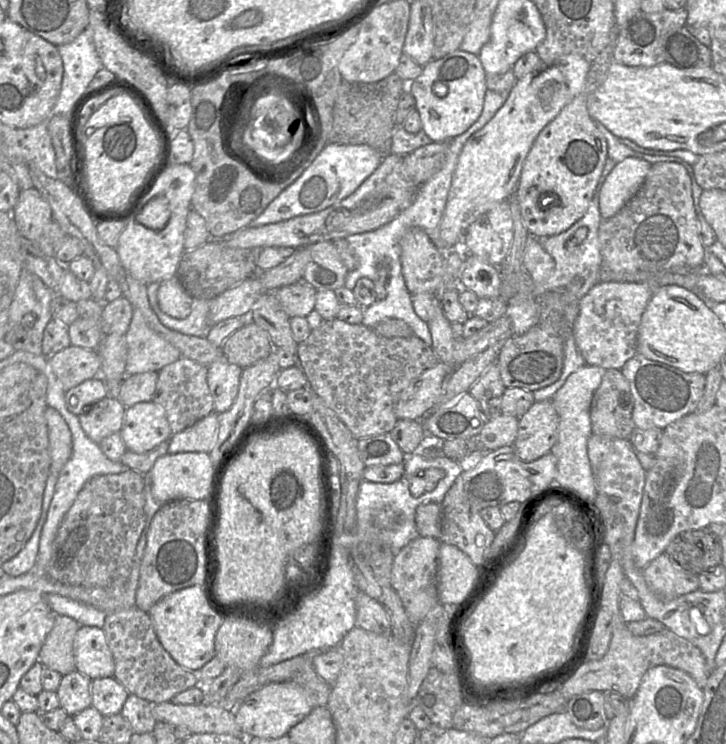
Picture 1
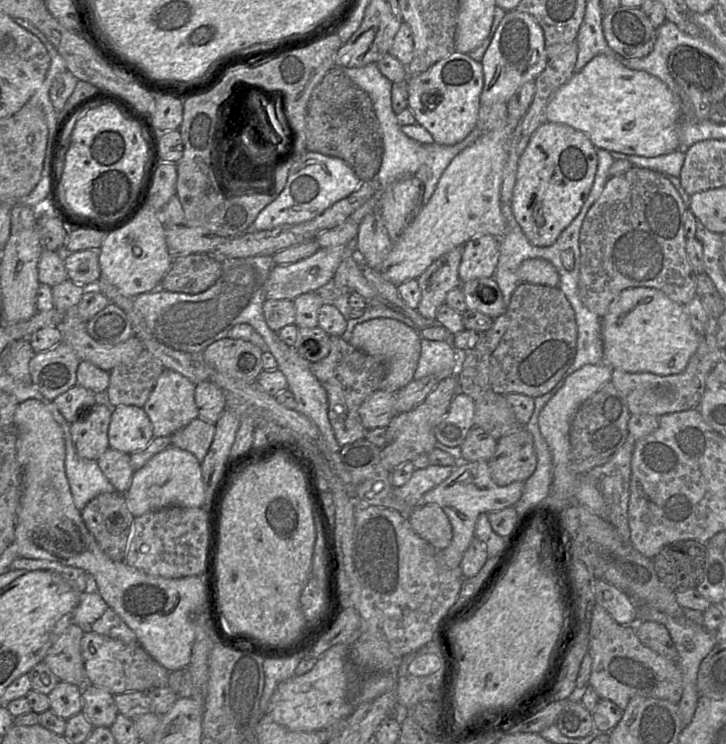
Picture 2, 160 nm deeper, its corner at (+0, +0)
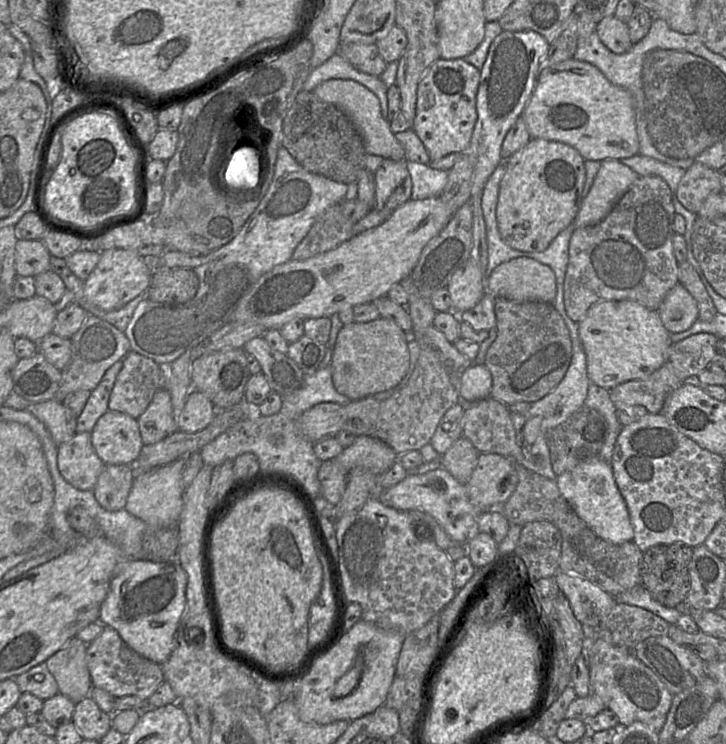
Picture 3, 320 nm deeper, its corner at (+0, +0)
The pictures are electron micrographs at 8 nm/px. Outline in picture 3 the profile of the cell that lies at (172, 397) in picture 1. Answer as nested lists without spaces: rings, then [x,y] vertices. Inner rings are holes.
[[[166,388],[156,391],[137,422],[144,446],[155,444],[177,431],[171,395]]]

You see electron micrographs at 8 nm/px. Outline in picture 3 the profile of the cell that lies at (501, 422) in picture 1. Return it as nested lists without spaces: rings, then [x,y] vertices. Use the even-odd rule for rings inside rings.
[[[461,436],[441,456],[441,464],[458,482],[466,484],[478,462],[480,452]]]

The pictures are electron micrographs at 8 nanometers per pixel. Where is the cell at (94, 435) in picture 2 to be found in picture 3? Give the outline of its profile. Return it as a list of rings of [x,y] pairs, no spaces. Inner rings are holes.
[[[91,432],[76,433],[58,447],[57,466],[74,488],[93,490],[105,464],[95,452]]]

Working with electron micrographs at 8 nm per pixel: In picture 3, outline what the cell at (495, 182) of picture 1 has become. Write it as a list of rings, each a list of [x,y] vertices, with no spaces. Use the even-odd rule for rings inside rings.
[[[441,196],[410,199],[395,209],[379,226],[352,237],[336,248],[305,260],[290,259],[263,274],[240,300],[232,313],[231,322],[247,322],[261,325],[266,330],[280,330],[296,318],[330,318],[348,306],[369,303],[385,296],[393,285],[411,275],[424,247],[441,232],[452,215]]]

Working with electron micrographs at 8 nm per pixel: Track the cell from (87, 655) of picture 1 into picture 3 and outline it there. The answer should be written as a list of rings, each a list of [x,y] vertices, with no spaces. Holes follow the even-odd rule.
[[[110,626],[87,644],[86,661],[92,679],[92,687],[107,691],[114,697],[137,696],[148,699],[164,681],[161,665],[138,654]]]

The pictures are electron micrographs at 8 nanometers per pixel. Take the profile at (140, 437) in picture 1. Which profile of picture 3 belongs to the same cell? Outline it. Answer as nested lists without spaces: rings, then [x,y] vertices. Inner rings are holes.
[[[108,410],[91,431],[93,448],[105,465],[134,466],[143,442],[137,419]]]

